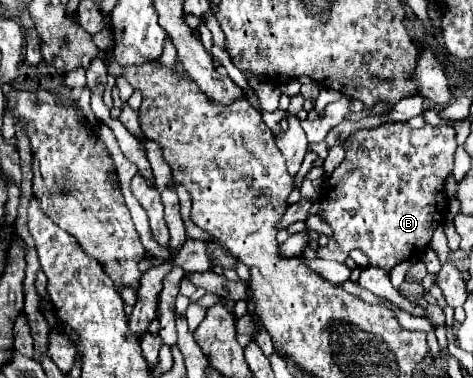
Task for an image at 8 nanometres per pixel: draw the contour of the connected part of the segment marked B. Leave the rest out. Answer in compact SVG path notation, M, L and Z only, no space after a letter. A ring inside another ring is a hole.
M386 122L372 130L356 130L346 144L344 160L322 182L318 216L332 228L332 236L324 248L316 248L318 258L344 262L350 250L360 248L368 254L370 264L390 272L396 264L416 258L432 240L436 226L444 222L448 202L444 198L446 178L452 176L456 154L456 138L450 126L430 126L416 130L404 122Z

